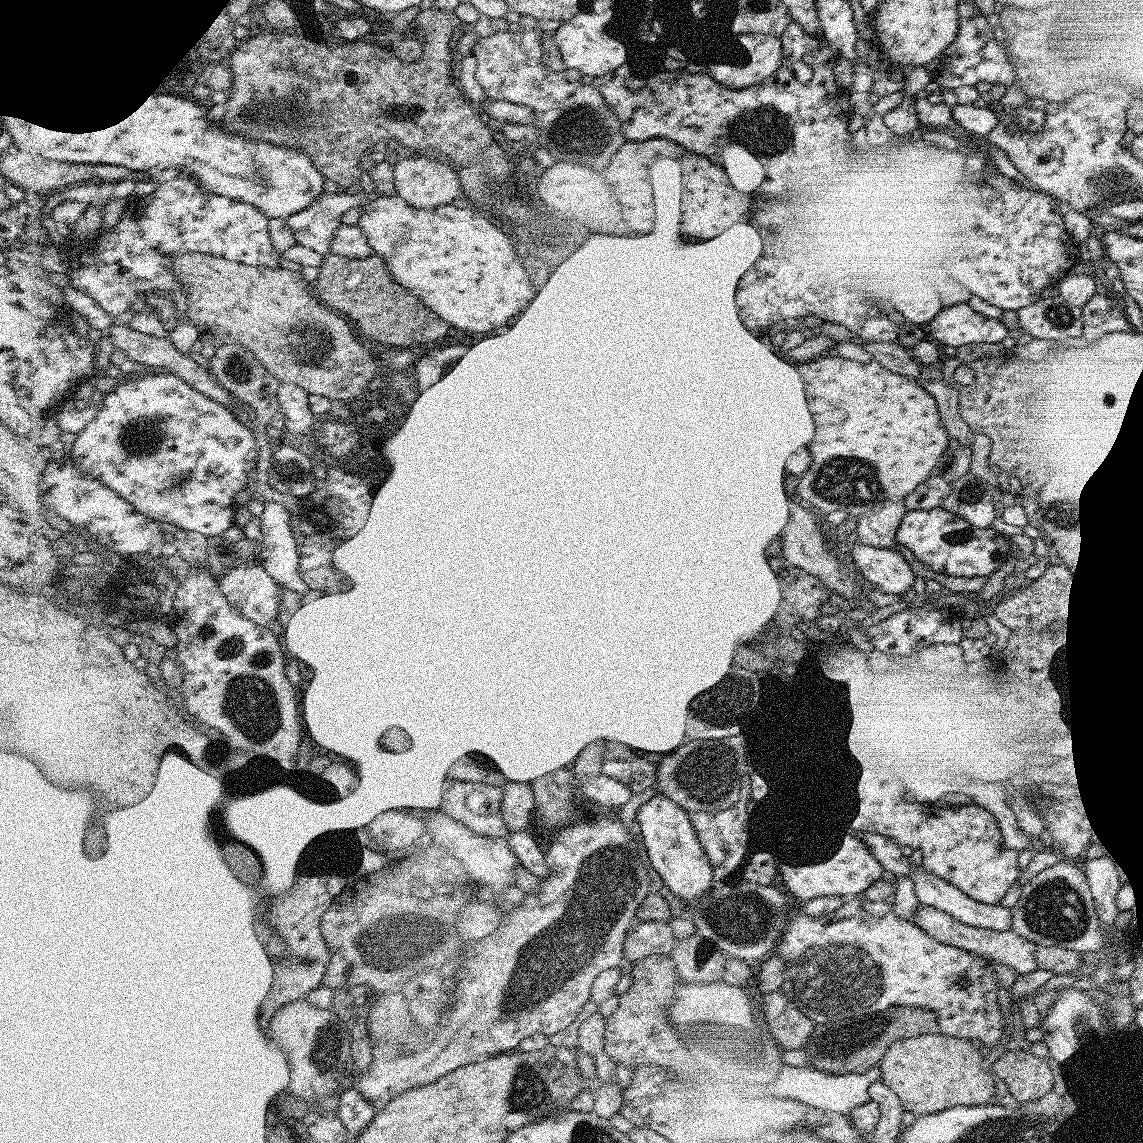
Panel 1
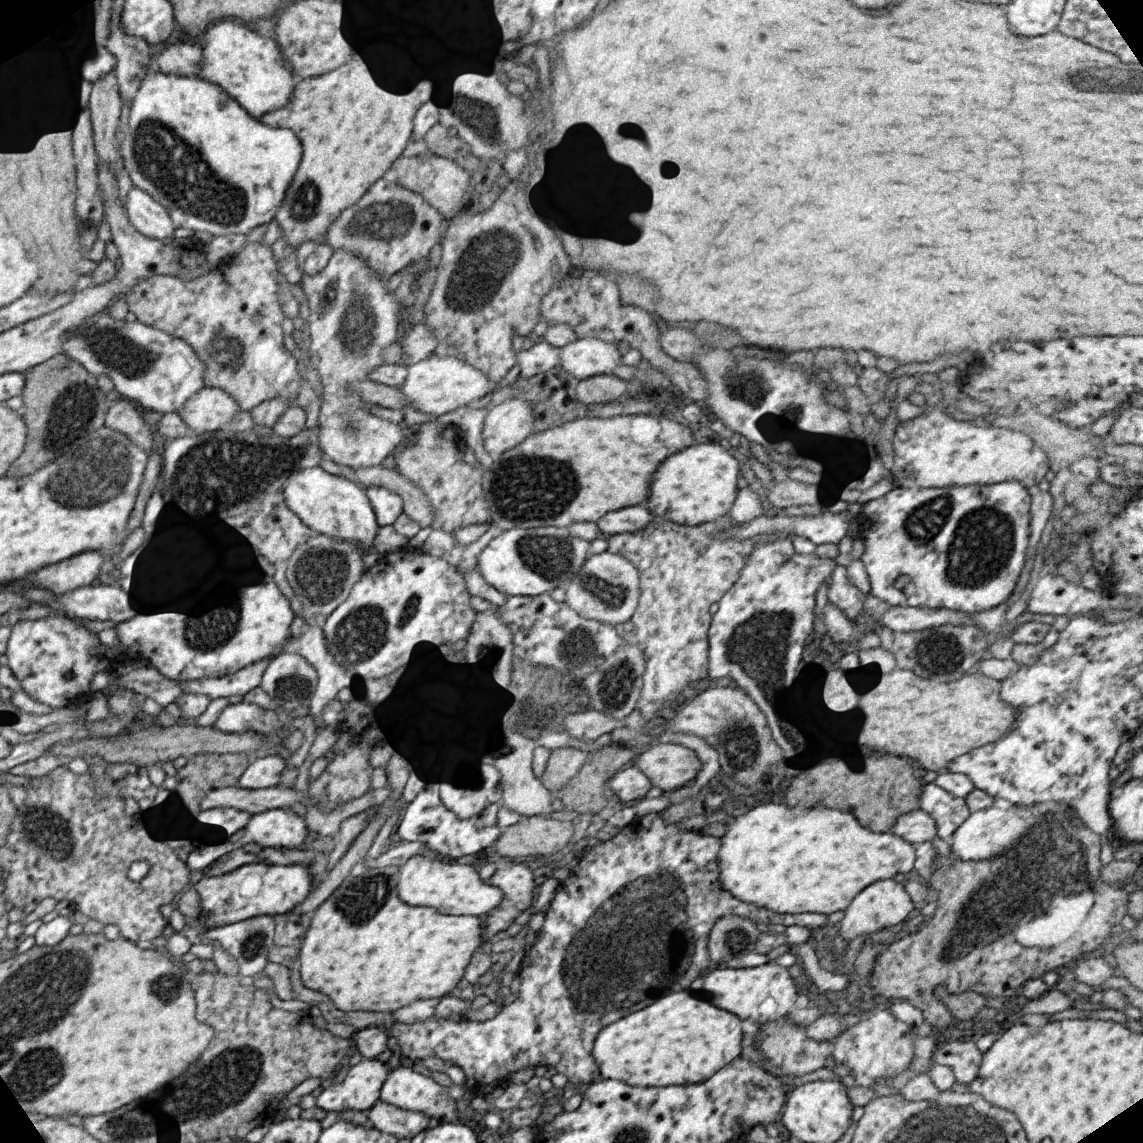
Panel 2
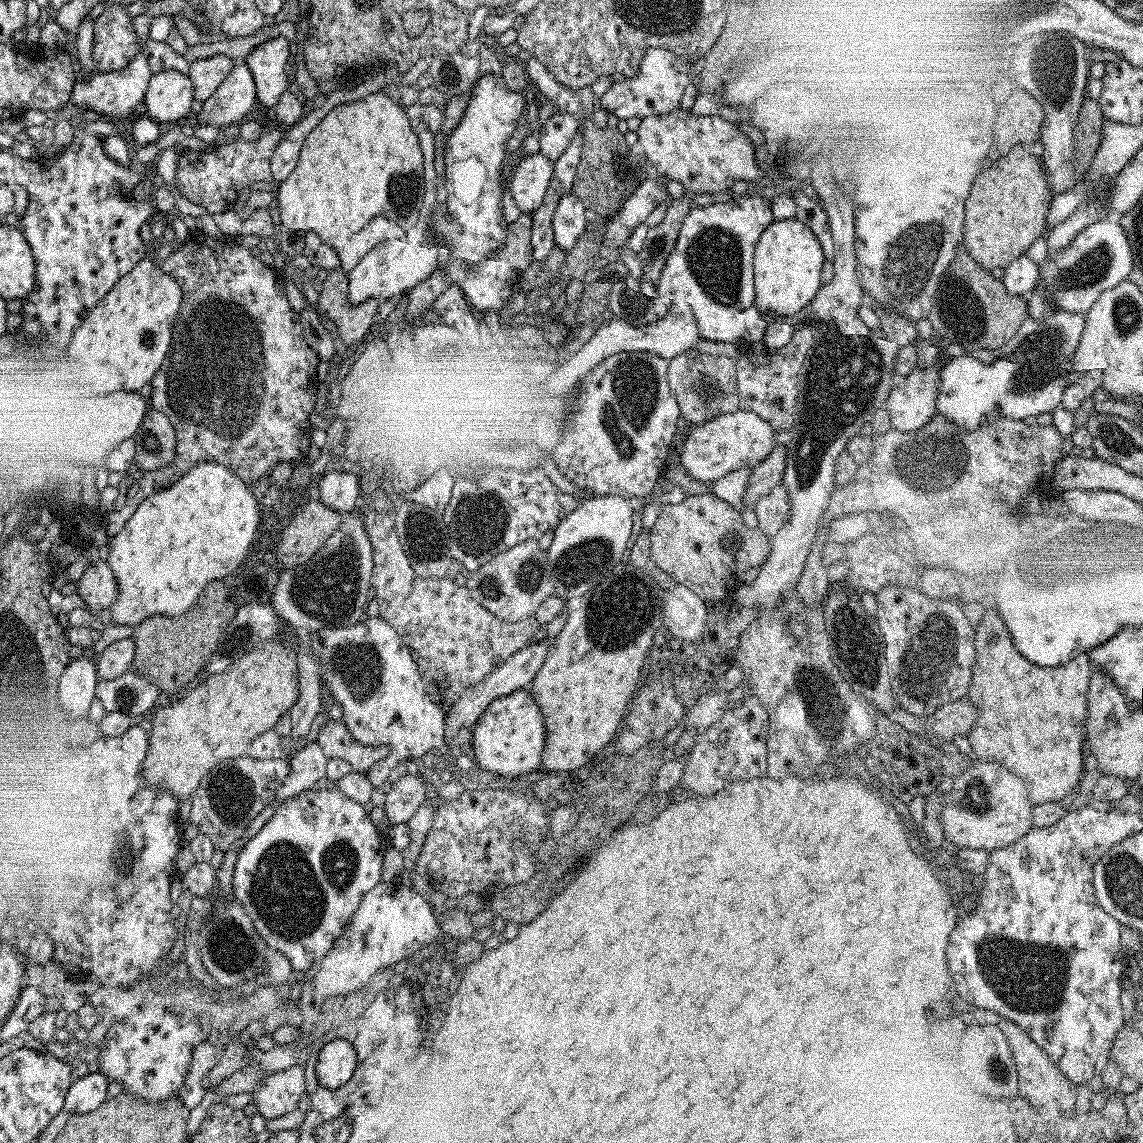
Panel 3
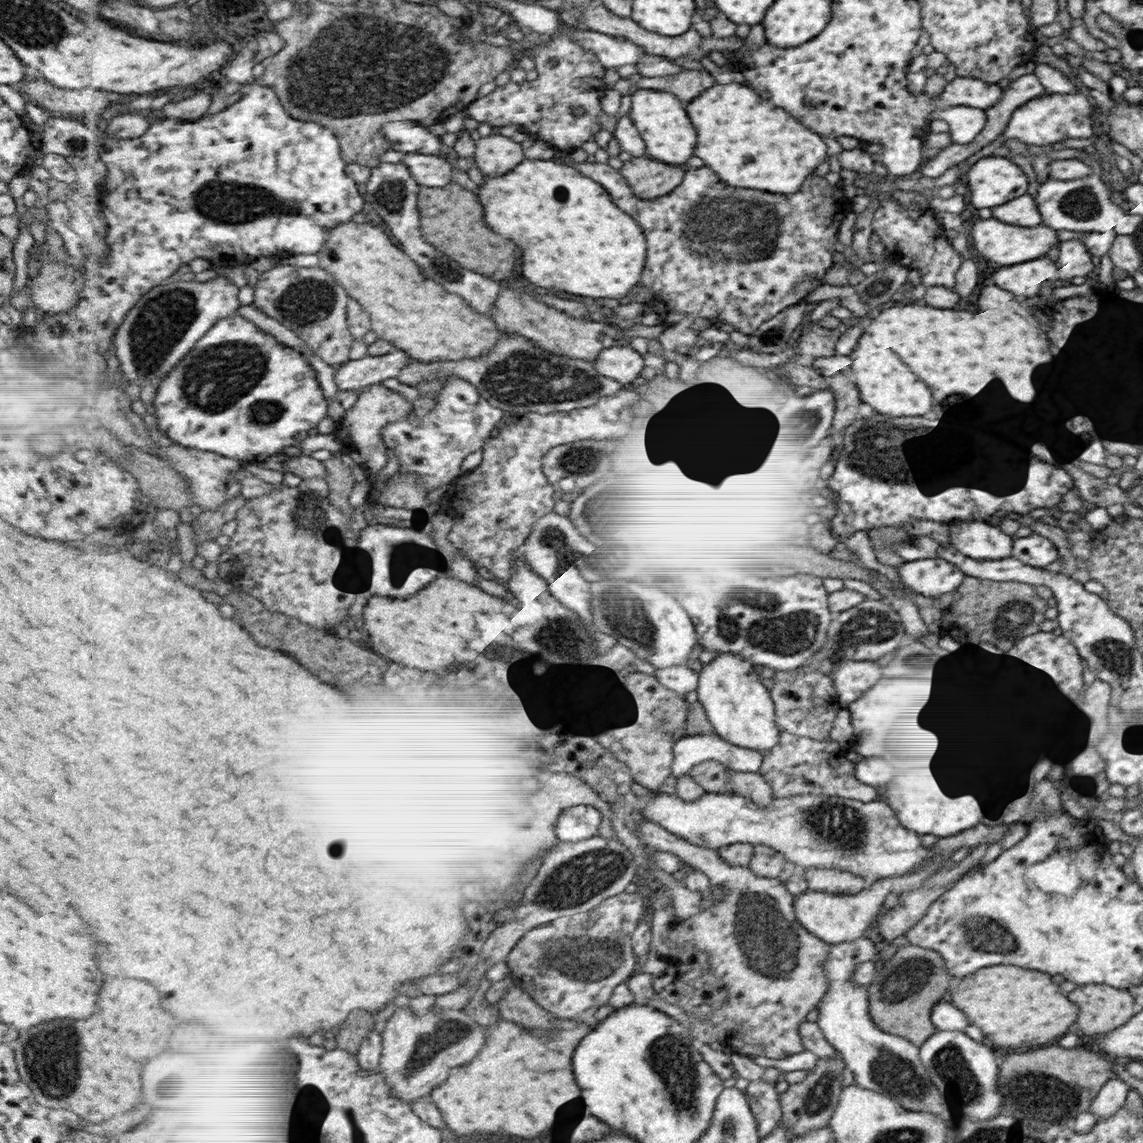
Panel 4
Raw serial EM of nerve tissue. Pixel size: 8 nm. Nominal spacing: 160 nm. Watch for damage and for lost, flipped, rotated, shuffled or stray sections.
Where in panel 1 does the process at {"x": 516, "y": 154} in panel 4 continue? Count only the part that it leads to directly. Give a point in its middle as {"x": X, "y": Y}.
{"x": 424, "y": 181}

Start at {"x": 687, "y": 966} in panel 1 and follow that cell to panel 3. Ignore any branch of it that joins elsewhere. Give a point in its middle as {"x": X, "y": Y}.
{"x": 912, "y": 404}

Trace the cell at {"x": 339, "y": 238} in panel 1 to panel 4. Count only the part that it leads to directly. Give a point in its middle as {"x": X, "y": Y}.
{"x": 430, "y": 170}

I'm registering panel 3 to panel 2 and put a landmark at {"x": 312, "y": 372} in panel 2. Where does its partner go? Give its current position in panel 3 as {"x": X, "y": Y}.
{"x": 861, "y": 519}

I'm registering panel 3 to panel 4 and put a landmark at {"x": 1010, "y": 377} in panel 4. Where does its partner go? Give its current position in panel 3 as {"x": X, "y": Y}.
{"x": 382, "y": 129}

